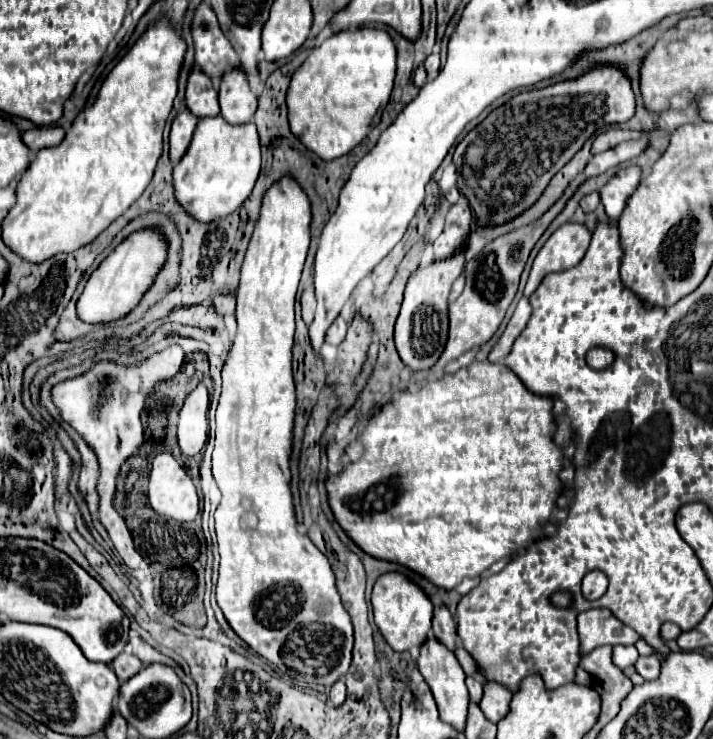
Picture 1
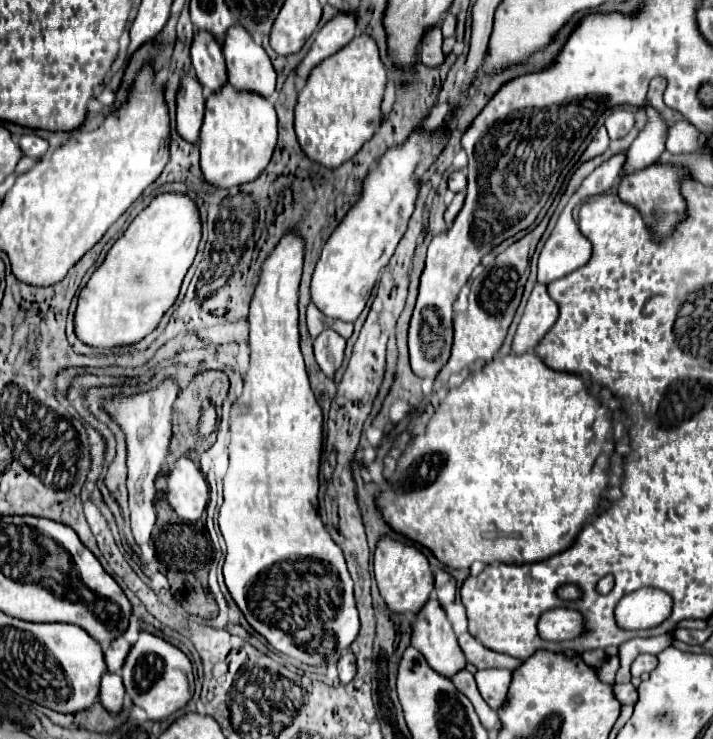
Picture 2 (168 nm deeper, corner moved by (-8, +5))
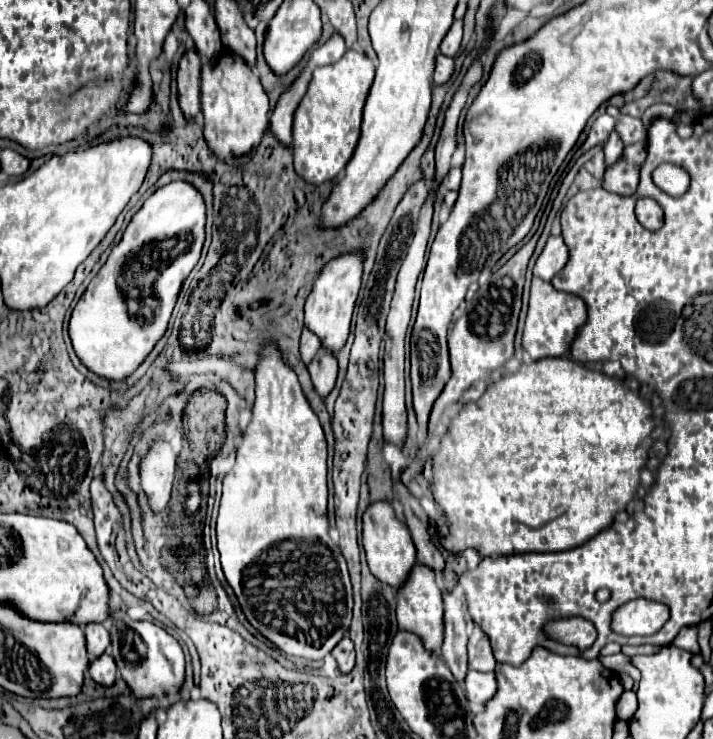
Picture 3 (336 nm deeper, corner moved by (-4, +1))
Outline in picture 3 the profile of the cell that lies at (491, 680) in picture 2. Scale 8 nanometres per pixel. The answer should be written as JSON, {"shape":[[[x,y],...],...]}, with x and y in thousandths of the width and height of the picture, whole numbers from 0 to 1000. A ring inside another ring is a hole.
{"shape":[[[658,907],[652,915],[652,936],[655,947],[666,953],[680,953],[697,936],[697,923],[691,909],[669,909]]]}

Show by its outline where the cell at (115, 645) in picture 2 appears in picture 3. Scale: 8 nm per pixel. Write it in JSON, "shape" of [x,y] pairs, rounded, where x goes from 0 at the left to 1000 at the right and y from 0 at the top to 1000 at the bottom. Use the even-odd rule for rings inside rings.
{"shape":[[[119,844],[119,866],[122,866],[122,880],[125,890],[136,890],[153,877],[153,855],[147,853],[144,844]]]}

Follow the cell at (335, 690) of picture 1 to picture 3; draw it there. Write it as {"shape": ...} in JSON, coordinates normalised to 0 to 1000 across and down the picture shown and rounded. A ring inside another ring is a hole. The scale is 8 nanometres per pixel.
{"shape":[[[481,863],[481,866],[478,866],[478,874],[473,874],[470,882],[473,882],[473,890],[475,890],[475,904],[478,904],[478,909],[481,909],[481,912],[492,909],[492,907],[495,907],[495,888],[498,888],[492,863]]]}

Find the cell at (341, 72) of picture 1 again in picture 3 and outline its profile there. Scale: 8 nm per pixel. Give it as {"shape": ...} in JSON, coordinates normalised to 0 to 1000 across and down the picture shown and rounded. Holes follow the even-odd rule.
{"shape":[[[487,68],[475,84],[439,97],[439,108],[411,165],[411,217],[417,235],[428,241],[428,246],[453,249],[470,244],[487,225],[504,189],[506,154],[523,103],[526,92],[520,81],[498,68]]]}

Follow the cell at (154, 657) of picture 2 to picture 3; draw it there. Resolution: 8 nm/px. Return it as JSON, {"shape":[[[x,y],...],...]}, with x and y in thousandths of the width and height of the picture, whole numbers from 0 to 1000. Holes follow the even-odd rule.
{"shape":[[[156,823],[150,844],[156,855],[156,888],[192,945],[229,942],[251,934],[259,915],[259,890],[251,869],[231,850],[215,842],[189,842],[170,823]]]}

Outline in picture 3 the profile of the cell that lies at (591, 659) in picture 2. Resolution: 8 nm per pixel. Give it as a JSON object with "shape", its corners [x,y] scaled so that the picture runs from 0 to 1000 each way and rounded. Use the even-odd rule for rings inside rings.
{"shape":[[[863,885],[863,888],[840,888],[840,893],[846,896],[849,904],[854,907],[863,907],[865,912],[879,912],[885,915],[891,924],[895,924],[899,919],[898,908],[885,899],[885,890],[877,888],[877,885]]]}

